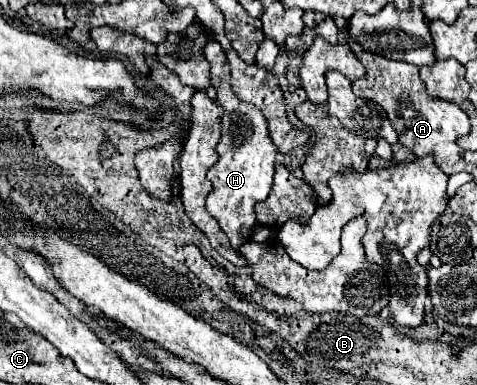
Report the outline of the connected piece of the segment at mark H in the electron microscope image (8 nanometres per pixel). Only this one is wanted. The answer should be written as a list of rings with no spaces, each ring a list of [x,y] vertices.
[[[209,39],[209,43],[205,45],[205,57],[211,65],[211,83],[217,89],[217,103],[221,103],[221,107],[225,109],[223,115],[223,133],[221,133],[221,143],[217,145],[219,151],[219,163],[209,171],[209,181],[213,183],[213,191],[207,197],[207,211],[215,215],[215,219],[219,221],[221,229],[225,231],[225,235],[231,241],[231,247],[235,251],[239,251],[241,243],[251,239],[251,229],[255,225],[255,203],[267,199],[267,195],[271,193],[273,187],[273,165],[275,165],[275,157],[277,157],[277,147],[269,137],[269,129],[267,129],[267,119],[265,115],[253,105],[253,103],[245,103],[241,99],[237,99],[233,95],[231,89],[231,73],[229,73],[229,65],[227,65],[227,57],[225,51],[221,49],[221,45],[213,39]]]

